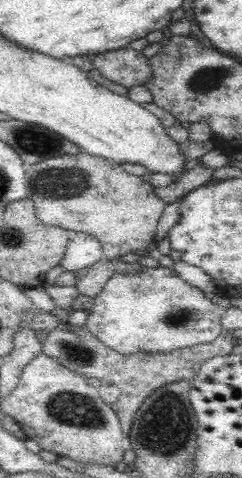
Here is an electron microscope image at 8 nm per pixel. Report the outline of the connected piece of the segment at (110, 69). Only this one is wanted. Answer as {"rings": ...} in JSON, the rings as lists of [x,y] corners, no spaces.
{"rings":[[[130,46],[97,53],[92,57],[92,62],[94,69],[97,69],[105,79],[126,88],[135,87],[135,85],[143,86],[145,81],[153,77],[147,55]]]}

